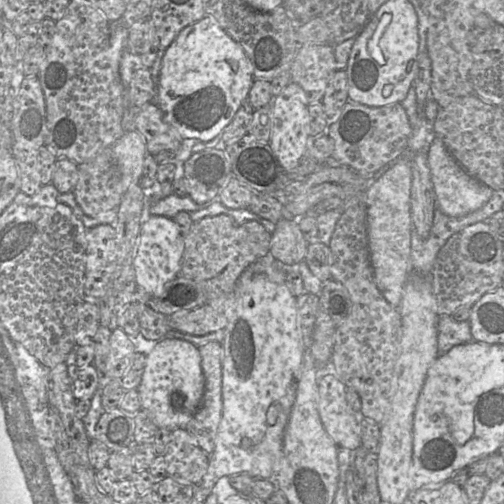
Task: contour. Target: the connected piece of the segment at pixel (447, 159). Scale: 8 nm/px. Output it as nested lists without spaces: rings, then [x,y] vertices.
[[[435,136],[428,148],[428,165],[437,207],[448,216],[464,216],[480,209],[493,193],[493,190],[488,186],[478,182],[466,173],[439,137]]]

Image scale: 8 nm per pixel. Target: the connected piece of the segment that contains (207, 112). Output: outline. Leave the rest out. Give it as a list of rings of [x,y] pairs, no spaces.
[[[205,15],[200,21],[185,27],[166,49],[153,102],[182,139],[208,142],[231,123],[240,106],[248,99],[254,80],[252,64],[240,44],[224,31],[215,17]]]

